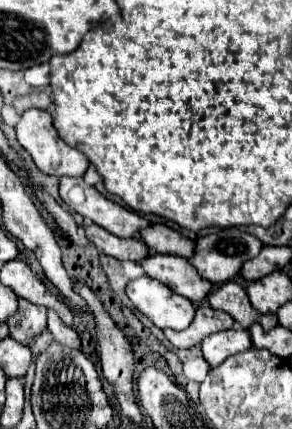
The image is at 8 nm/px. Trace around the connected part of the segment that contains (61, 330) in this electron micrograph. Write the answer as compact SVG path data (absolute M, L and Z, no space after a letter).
M48 310L48 328L50 328L54 340L58 340L60 344L64 344L64 346L68 346L68 348L74 348L74 350L80 348L80 336L74 332L74 328L66 326L66 324L58 318L58 314L56 314L54 310Z

